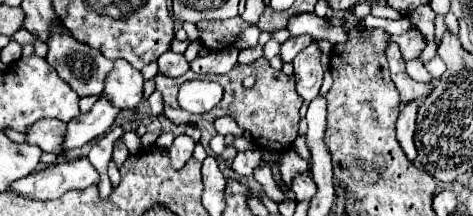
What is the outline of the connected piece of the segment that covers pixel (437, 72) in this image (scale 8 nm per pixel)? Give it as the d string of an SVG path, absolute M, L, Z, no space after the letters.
M436 54L430 62L426 62L424 66L426 66L426 70L428 70L434 78L440 78L440 76L444 74L444 70L446 70L446 66L444 66L444 62L442 62L442 58L440 58L438 54Z

